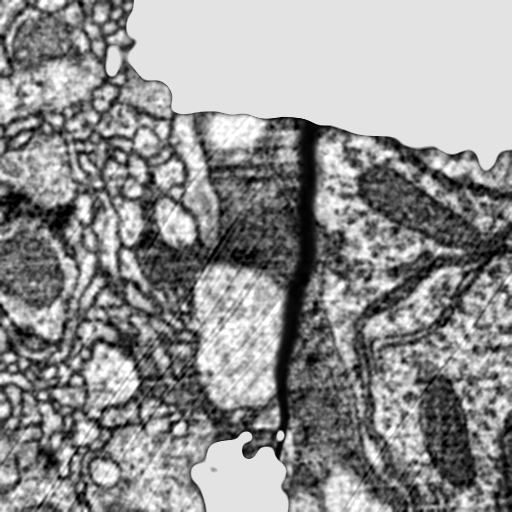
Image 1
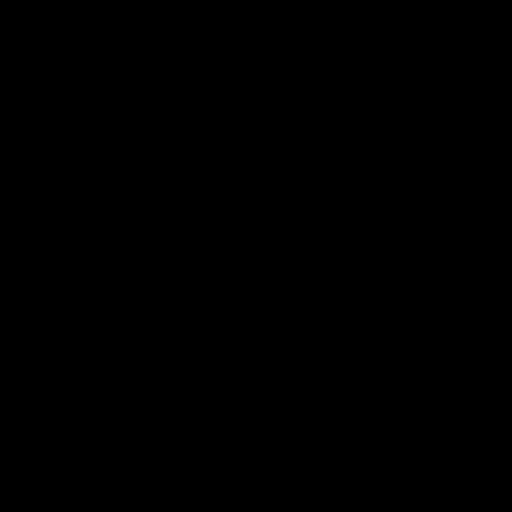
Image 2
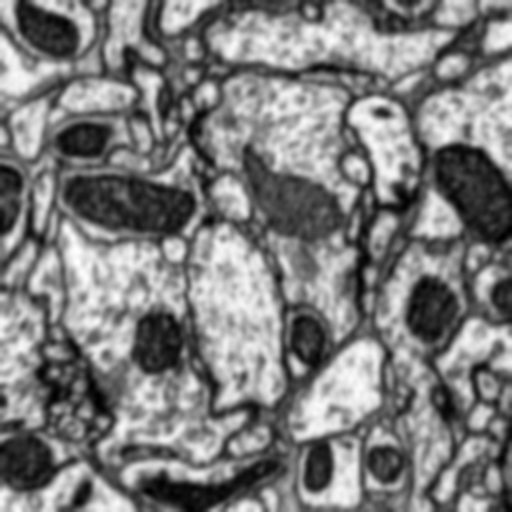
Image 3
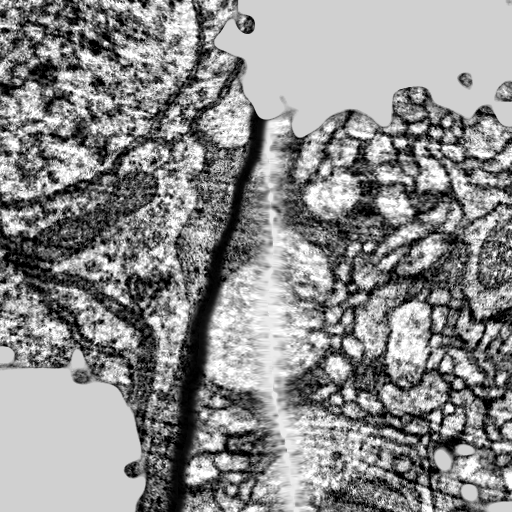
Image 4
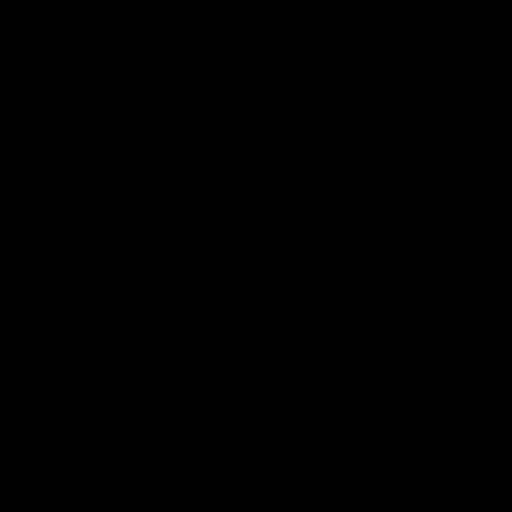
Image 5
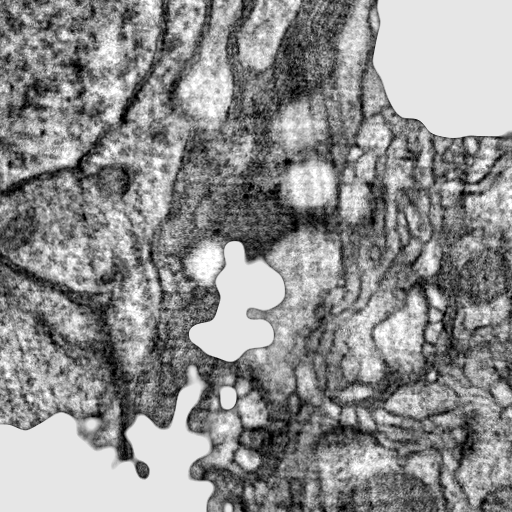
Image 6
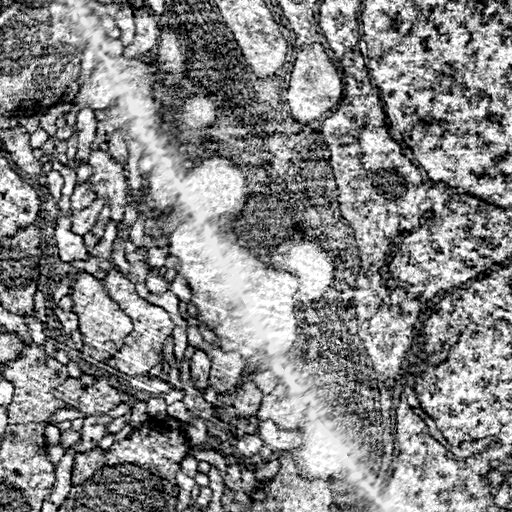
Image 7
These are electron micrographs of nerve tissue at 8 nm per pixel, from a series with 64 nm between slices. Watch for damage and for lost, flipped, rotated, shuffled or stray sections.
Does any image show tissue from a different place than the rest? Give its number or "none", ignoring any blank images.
3

